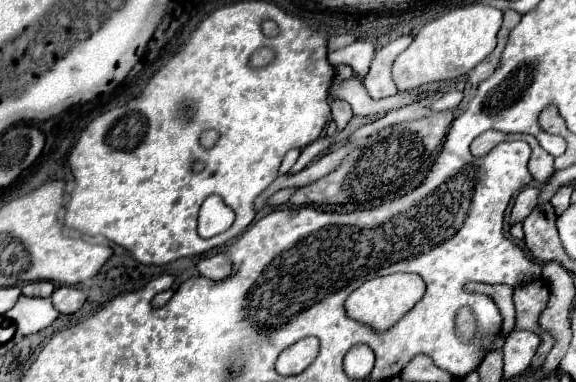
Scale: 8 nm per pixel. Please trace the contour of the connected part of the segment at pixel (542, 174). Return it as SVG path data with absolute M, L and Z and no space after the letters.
M540 144L532 146L532 158L528 168L532 172L538 172L538 182L546 182L554 174L554 156L550 156L546 150L540 148Z

